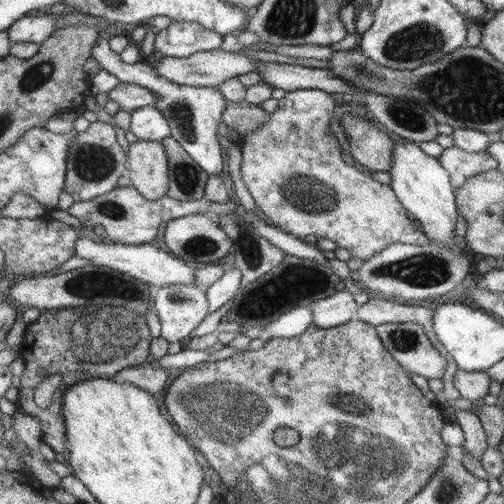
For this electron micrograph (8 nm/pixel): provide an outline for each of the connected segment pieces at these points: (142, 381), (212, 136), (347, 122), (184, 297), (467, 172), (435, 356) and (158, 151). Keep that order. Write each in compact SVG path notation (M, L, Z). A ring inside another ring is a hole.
M127 367L127 370L115 373L111 379L115 382L128 382L146 390L155 400L162 400L166 376L165 371L160 368Z
M105 37L99 38L99 43L93 46L91 56L101 70L113 74L119 83L134 83L154 94L156 99L152 105L166 120L170 138L173 138L209 176L218 175L223 170L223 154L221 154L221 146L217 142L217 124L222 121L222 111L226 109L226 99L222 98L217 87L203 88L175 84L161 78L148 62L142 59L134 64L125 64L120 60L119 55L109 50L108 40Z
M343 113L337 124L343 128L353 160L373 172L388 172L393 164L392 135L386 136L357 115Z
M172 285L153 291L151 310L160 320L160 337L168 343L180 342L207 316L208 300L202 288L193 285Z
M456 147L443 150L437 159L447 171L453 188L459 188L467 178L493 170L498 165L485 151L467 153Z
M414 322L387 323L374 327L387 351L408 372L425 380L439 380L445 372L445 358L439 355Z
M161 143L128 144L126 161L130 185L146 200L160 200L169 189L169 163Z

